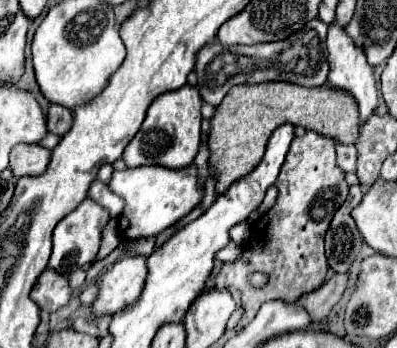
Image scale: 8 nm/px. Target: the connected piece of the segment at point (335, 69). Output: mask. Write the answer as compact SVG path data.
M329 24L327 62L329 62L329 76L327 76L329 88L349 92L359 106L359 120L361 120L361 124L365 124L377 108L377 86L375 86L373 68L367 64L367 60L363 56L363 48L355 48L355 44L351 44L351 38L337 24Z

